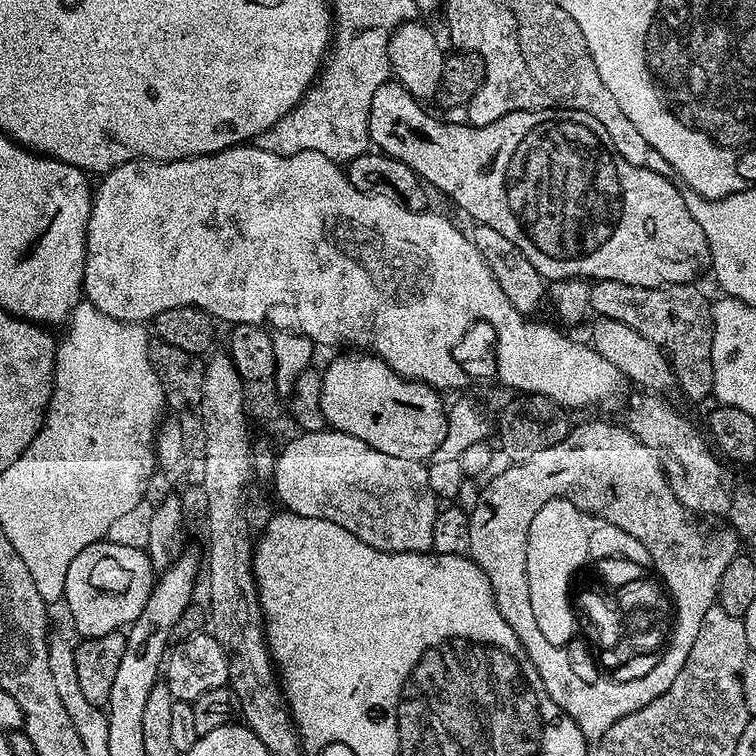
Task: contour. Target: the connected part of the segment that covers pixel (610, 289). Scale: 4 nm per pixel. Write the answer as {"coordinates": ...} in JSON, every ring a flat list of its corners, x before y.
{"coordinates":[[597,280,590,287,589,309,597,317,606,320,617,320,654,341,664,349,669,364,676,375,676,383,681,393,685,392,692,400,709,399,714,386,714,366,712,365,712,304,704,297,704,292,696,288,695,283,668,284,665,288,647,288,646,286,630,286,626,282,613,280]]}

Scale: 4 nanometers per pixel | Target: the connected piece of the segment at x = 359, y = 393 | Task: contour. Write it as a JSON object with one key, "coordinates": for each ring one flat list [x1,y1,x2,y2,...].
{"coordinates":[[340,354,337,360,332,360,328,364,328,369,323,369,320,381,322,382,322,414,329,429,345,432,354,438,358,438,362,442,366,442,370,446,374,446,374,450,382,450,382,454,390,454,393,458,410,458,411,460,419,460,428,462,431,455,434,454,438,446,441,445,446,437,447,430,447,411,446,404,440,401,441,393,435,388,431,388,429,384,422,380,407,380,405,376,398,375,395,370,384,360,379,360,378,357,371,354]]}

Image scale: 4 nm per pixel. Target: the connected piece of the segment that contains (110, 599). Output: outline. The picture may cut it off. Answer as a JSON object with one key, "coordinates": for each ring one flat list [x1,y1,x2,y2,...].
{"coordinates":[[107,538,96,544,86,546,74,562,70,562,70,570,66,570,63,579,62,595,68,603,68,612,72,615,72,624,81,633,81,637,101,636,111,632,127,629,142,614,142,606,146,606,148,596,152,593,154,571,151,560,144,548,135,548,130,545,120,545]]}

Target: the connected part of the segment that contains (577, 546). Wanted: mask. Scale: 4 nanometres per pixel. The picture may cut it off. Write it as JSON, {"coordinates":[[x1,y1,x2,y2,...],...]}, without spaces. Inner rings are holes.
{"coordinates":[[552,494,550,498,546,498,540,506,538,506,538,516,534,520,528,522,528,528,526,528,526,536,524,536,524,542,526,542,526,550,530,550,530,584,532,584,532,603,534,612,536,612,536,619,538,624,542,628,542,632,552,638,552,642,558,646,570,646,570,638,577,635,578,628,576,628,576,615,573,603,567,602,568,592,564,588,572,588,576,584,576,571,580,567,592,566,592,558,590,558,590,548,586,544,586,526,580,524,578,520,578,508,580,504,574,502,572,498,568,496,562,496,562,494],[548,604,563,604,560,608,560,616,554,614,551,618,548,617,547,606]]}

